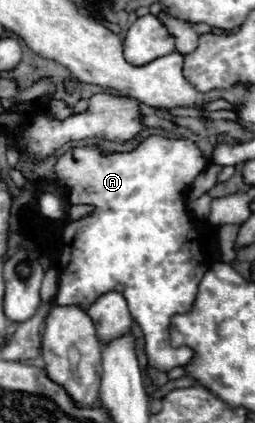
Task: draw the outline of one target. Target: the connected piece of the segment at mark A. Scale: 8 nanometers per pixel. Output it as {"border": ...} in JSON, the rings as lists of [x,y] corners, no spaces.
{"border":[[[163,136],[145,138],[133,152],[101,156],[95,148],[77,146],[65,148],[57,158],[57,176],[71,190],[71,204],[91,204],[95,212],[71,222],[63,230],[63,252],[59,260],[61,280],[55,304],[77,304],[89,308],[101,294],[119,290],[135,322],[145,334],[145,354],[149,366],[159,372],[169,372],[175,366],[185,366],[193,352],[191,348],[173,348],[169,344],[169,324],[173,314],[185,314],[191,310],[197,294],[197,286],[205,274],[203,256],[199,252],[199,224],[185,208],[185,198],[191,182],[203,172],[207,162],[201,150],[191,140],[173,140]]]}

